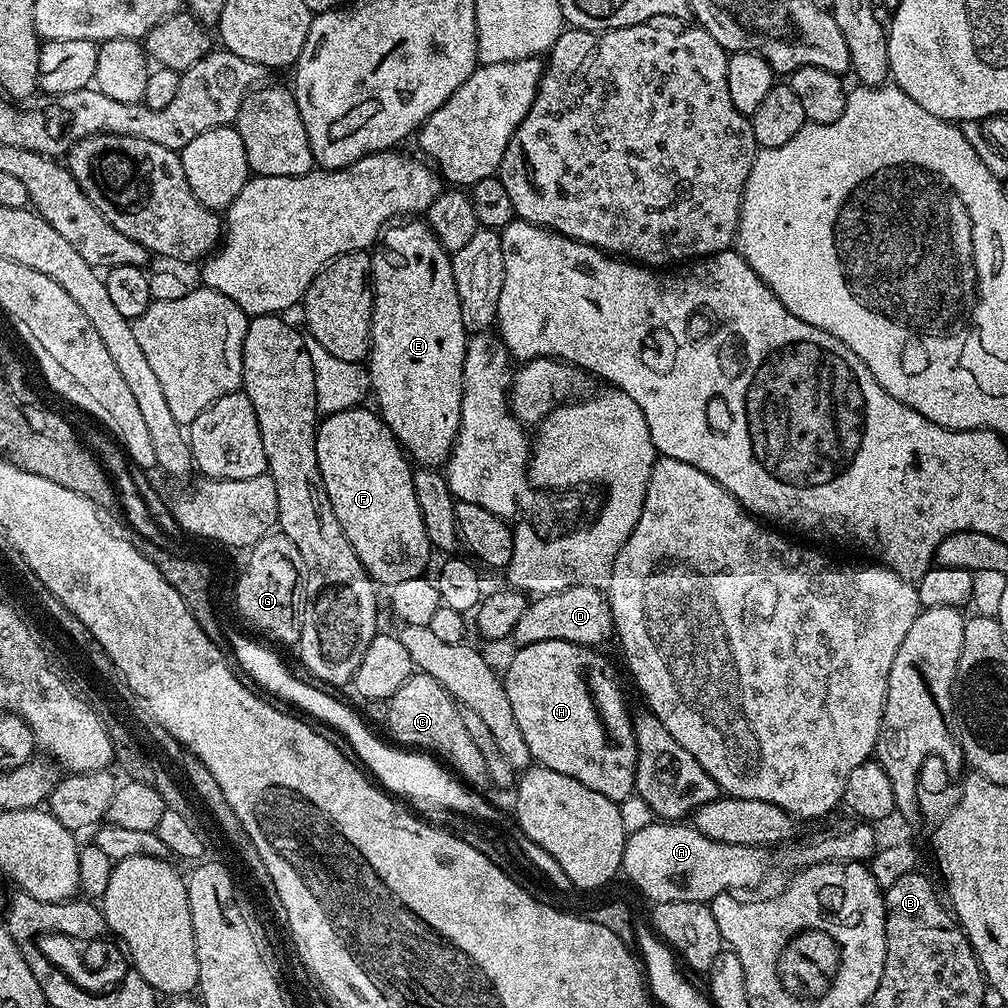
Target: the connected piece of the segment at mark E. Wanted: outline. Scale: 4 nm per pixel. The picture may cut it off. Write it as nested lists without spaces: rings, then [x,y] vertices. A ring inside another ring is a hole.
[[[412,218],[407,222],[396,222],[385,228],[380,239],[371,249],[370,255],[372,257],[372,346],[366,361],[366,371],[370,381],[371,395],[373,397],[376,395],[377,405],[375,404],[375,407],[378,409],[380,419],[384,421],[384,425],[391,430],[401,448],[417,465],[447,465],[448,455],[452,453],[452,447],[460,429],[460,403],[464,389],[464,359],[470,339],[462,322],[462,306],[458,302],[458,290],[454,286],[452,257],[440,245],[440,240],[434,235],[427,223],[420,218]]]

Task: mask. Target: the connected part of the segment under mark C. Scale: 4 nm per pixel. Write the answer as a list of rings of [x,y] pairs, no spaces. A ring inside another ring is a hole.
[[[416,670],[412,677],[388,700],[389,716],[386,730],[397,745],[419,750],[439,758],[461,781],[469,786],[489,783],[486,760],[462,722],[457,701],[430,674]]]

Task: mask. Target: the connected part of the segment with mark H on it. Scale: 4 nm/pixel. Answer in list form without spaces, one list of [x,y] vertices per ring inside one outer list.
[[[565,640],[534,642],[515,650],[508,669],[503,669],[502,679],[506,698],[510,698],[514,709],[514,722],[522,730],[522,738],[526,738],[529,757],[539,767],[566,774],[611,800],[619,802],[633,795],[636,786],[634,716],[628,713],[615,670],[599,656],[599,651]]]

